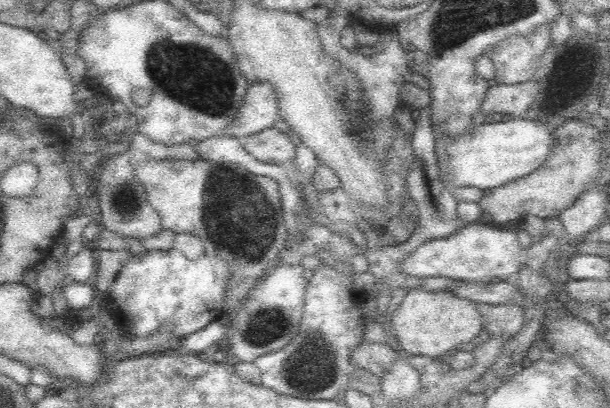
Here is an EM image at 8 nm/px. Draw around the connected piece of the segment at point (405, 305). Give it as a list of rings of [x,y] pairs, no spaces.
[[[416,287],[416,289],[410,289],[410,293],[398,305],[398,311],[392,317],[392,329],[394,329],[398,349],[402,349],[406,355],[442,359],[446,353],[450,353],[454,349],[470,347],[470,341],[474,341],[478,335],[484,335],[484,315],[482,315],[478,303],[472,303],[468,299],[460,299],[452,291],[436,291],[434,293],[434,291],[426,291],[422,287]]]

